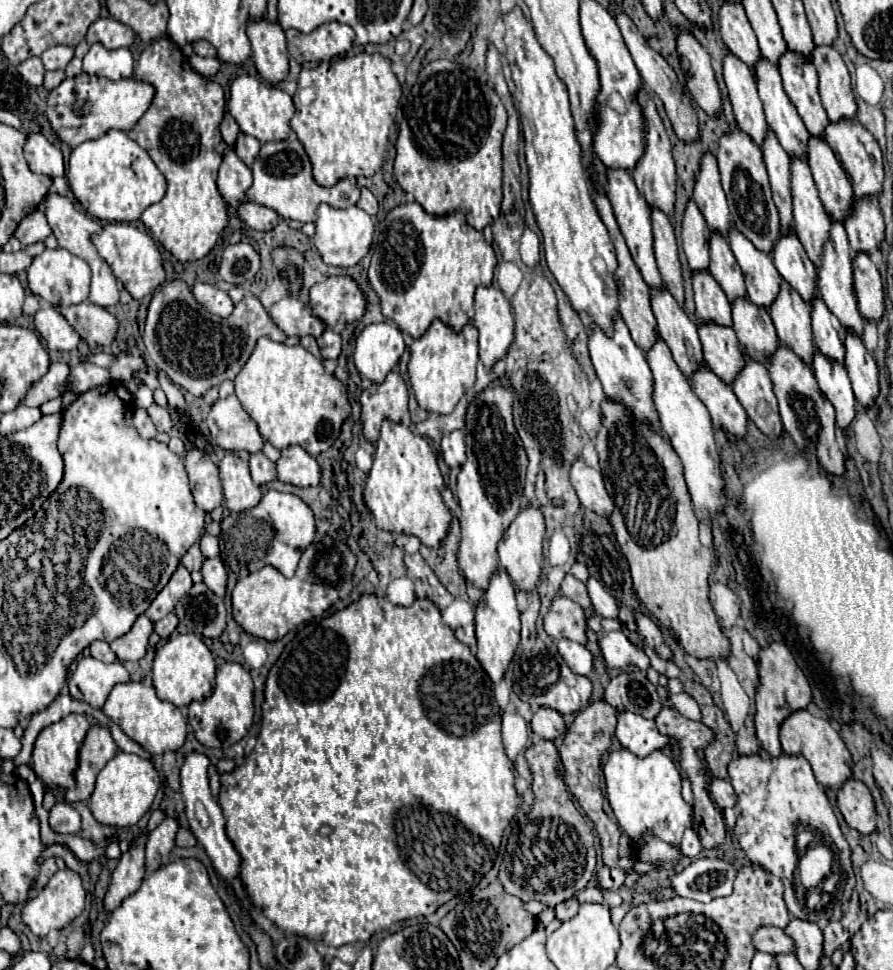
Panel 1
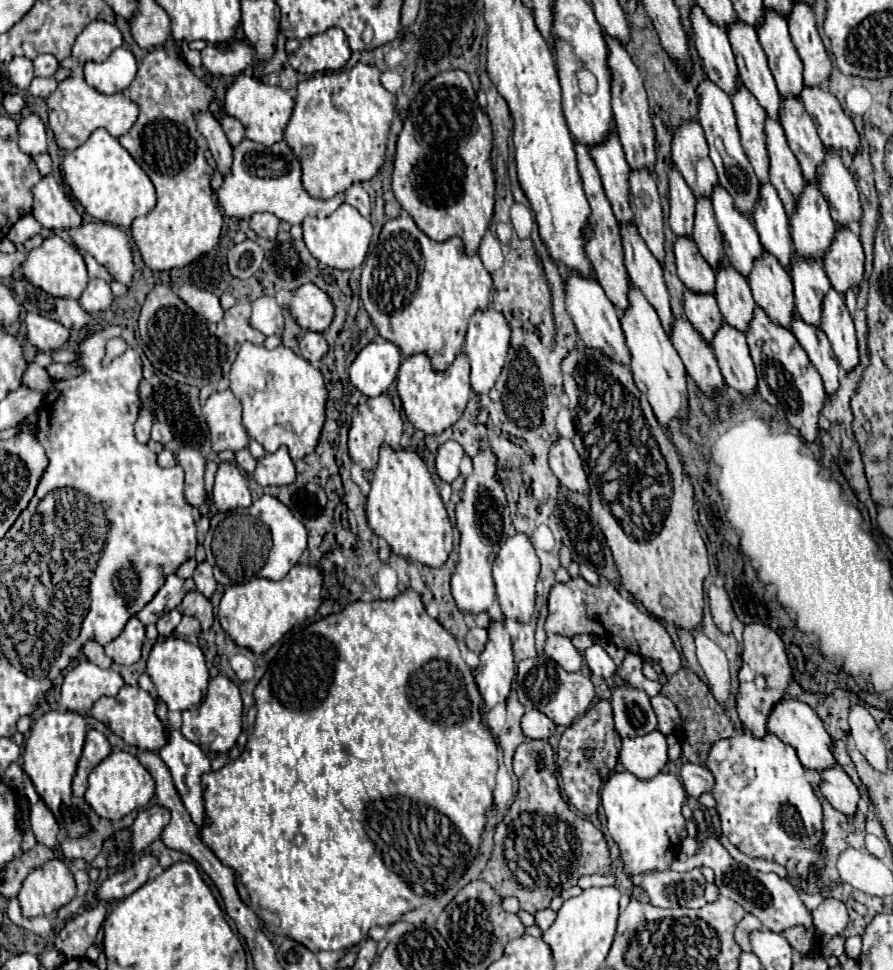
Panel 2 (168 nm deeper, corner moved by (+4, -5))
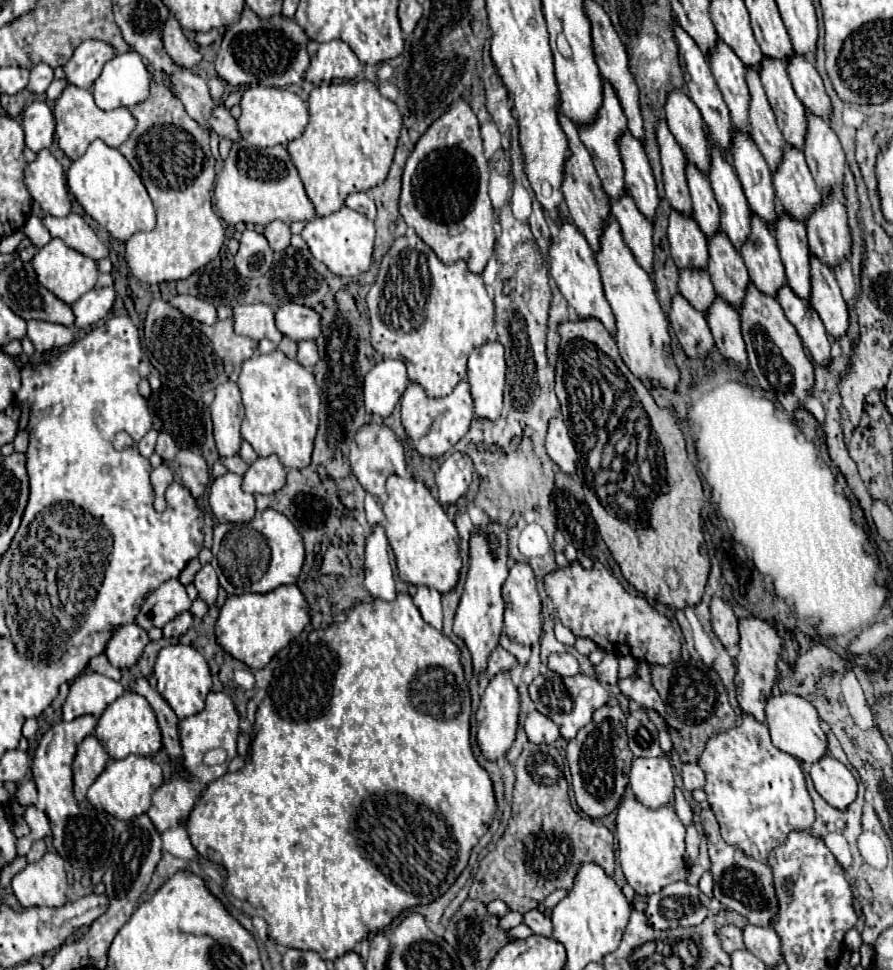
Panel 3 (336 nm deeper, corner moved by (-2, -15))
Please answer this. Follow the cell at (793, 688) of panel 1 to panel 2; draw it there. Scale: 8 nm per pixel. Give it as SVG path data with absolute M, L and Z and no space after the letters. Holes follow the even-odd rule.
M748 623L744 627L744 641L742 641L742 667L738 671L738 695L736 695L736 709L742 723L756 735L764 737L768 715L780 699L786 697L788 681L792 679L792 669L788 663L788 655L784 649L782 639L774 629L762 623Z

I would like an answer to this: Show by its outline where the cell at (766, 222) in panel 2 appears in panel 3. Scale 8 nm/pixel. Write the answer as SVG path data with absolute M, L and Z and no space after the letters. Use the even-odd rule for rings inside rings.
M736 133L732 155L734 155L734 169L742 183L744 195L750 203L750 209L770 229L774 229L774 219L778 219L780 207L778 199L774 199L774 183L770 183L772 171L768 169L752 137L746 133Z

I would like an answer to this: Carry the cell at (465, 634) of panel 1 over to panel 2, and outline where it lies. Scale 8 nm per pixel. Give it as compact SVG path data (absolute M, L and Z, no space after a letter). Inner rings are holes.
M474 627L468 631L468 637L466 637L466 645L470 651L474 651L476 655L480 655L484 651L488 643L488 631L486 629L480 629L480 627Z

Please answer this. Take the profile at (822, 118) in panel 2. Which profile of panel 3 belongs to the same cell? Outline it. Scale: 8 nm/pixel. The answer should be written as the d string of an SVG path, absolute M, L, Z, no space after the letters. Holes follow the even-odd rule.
M794 55L788 61L786 69L788 69L790 81L794 85L794 91L796 91L798 99L804 103L804 107L812 115L818 115L822 119L830 119L832 117L832 101L826 95L822 77L814 69L814 65L808 59Z

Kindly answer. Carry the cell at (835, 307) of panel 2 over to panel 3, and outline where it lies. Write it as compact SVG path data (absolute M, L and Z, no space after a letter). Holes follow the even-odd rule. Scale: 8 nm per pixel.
M812 255L810 261L812 267L812 297L810 305L818 311L826 331L834 337L840 339L848 333L848 305L842 299L838 281L834 273Z

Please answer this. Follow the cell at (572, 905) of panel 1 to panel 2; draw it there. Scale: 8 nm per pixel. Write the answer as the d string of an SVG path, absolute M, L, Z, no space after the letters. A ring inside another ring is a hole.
M542 909L542 911L538 911L538 913L534 915L534 919L536 919L536 925L538 925L542 931L546 931L546 929L552 925L552 921L556 919L556 913L554 913L552 909Z

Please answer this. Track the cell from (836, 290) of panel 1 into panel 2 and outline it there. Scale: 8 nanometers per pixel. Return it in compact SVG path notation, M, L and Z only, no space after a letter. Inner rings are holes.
M806 181L804 191L796 199L794 213L788 219L794 249L800 249L800 253L816 253L816 259L820 261L820 249L828 245L828 237L832 237L836 223L828 213L824 195L814 183Z

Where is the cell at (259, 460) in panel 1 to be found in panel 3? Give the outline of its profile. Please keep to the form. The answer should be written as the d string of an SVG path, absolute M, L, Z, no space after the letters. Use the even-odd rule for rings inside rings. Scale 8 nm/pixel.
M240 455L226 457L226 459L222 459L222 463L226 465L228 471L232 471L232 473L236 473L236 475L244 475L244 473L246 473L246 467L248 467L248 465L242 461Z

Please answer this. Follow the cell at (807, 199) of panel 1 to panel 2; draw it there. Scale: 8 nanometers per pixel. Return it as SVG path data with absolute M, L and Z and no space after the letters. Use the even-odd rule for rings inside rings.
M766 117L764 133L766 133L766 149L770 161L768 169L770 183L776 187L786 211L792 213L792 197L796 197L796 193L800 193L800 185L804 185L800 163L788 149L784 129L776 119Z

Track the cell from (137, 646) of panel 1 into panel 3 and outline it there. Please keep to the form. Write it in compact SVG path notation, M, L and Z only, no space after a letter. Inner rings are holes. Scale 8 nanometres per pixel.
M136 623L122 625L114 631L112 639L108 641L106 657L114 667L118 667L120 671L126 671L140 661L148 641L150 639L148 639L146 631L142 627L138 627Z

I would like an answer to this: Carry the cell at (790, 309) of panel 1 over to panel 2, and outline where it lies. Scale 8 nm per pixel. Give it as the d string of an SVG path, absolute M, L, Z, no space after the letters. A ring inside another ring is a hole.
M764 251L758 259L754 259L748 285L754 301L772 317L772 321L788 325L792 309L796 309L796 305L792 305L792 281L788 281L788 271L774 255Z

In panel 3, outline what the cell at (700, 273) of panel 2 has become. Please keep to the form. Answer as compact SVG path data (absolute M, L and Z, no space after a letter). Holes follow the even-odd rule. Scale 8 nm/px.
M670 211L668 241L672 259L682 267L706 267L706 237L692 217L684 217L678 211Z

